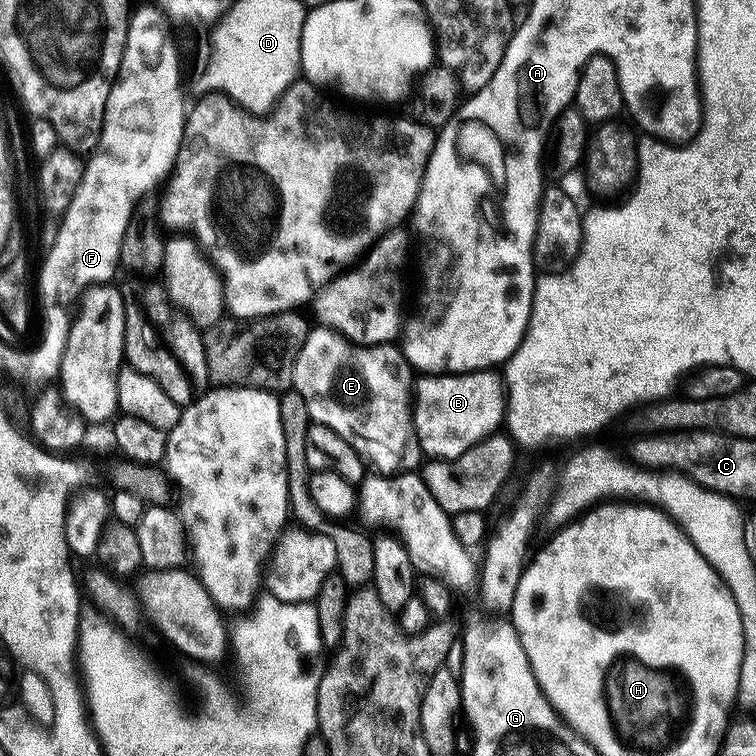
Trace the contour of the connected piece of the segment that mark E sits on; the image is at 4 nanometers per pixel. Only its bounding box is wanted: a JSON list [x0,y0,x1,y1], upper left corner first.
[292,327,422,476]

